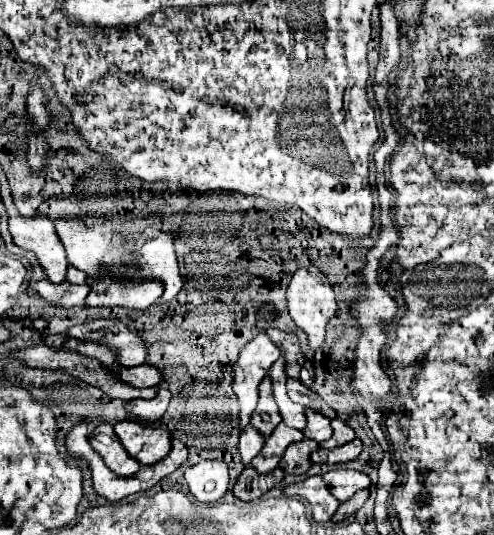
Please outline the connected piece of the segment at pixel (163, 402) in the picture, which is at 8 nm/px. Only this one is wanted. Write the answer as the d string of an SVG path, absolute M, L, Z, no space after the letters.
M161 387L155 399L149 399L149 401L147 399L131 399L131 401L127 401L127 409L135 421L155 423L167 411L169 399L171 399L171 393L165 387Z

